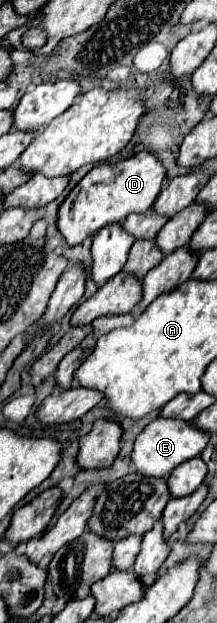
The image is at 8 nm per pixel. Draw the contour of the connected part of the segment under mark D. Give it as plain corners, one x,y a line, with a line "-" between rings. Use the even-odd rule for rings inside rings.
139,152
115,164
99,164
79,180
79,184
59,206
57,228
69,246
77,246
107,224
121,222
129,214
147,212
153,206
157,194
161,192
163,180
165,170
157,156
151,152

